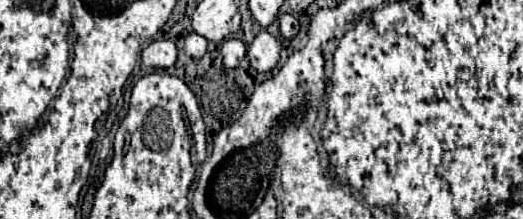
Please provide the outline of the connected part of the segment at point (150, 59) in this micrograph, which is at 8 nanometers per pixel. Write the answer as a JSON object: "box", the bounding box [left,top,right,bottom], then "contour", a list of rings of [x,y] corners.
{"box":[142,41,178,69],"contour":[[[154,41],[142,51],[142,63],[154,69],[168,69],[176,63],[178,49],[172,41]]]}

